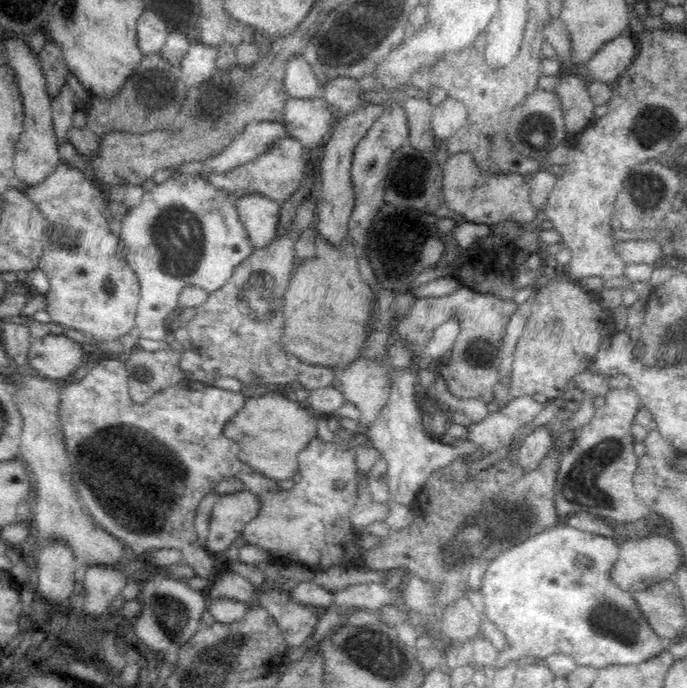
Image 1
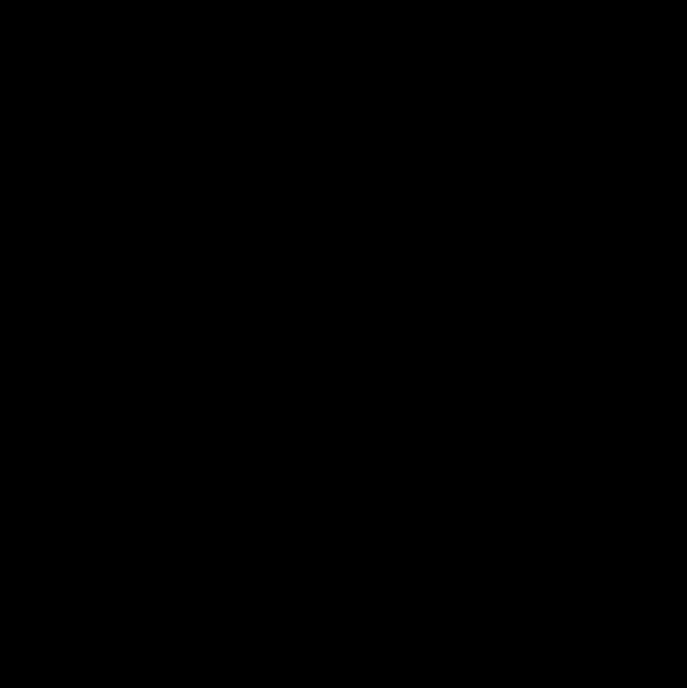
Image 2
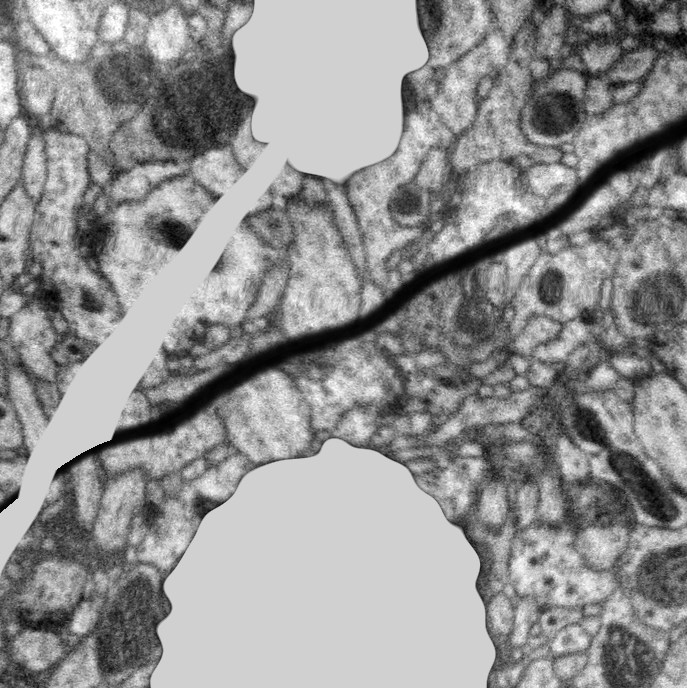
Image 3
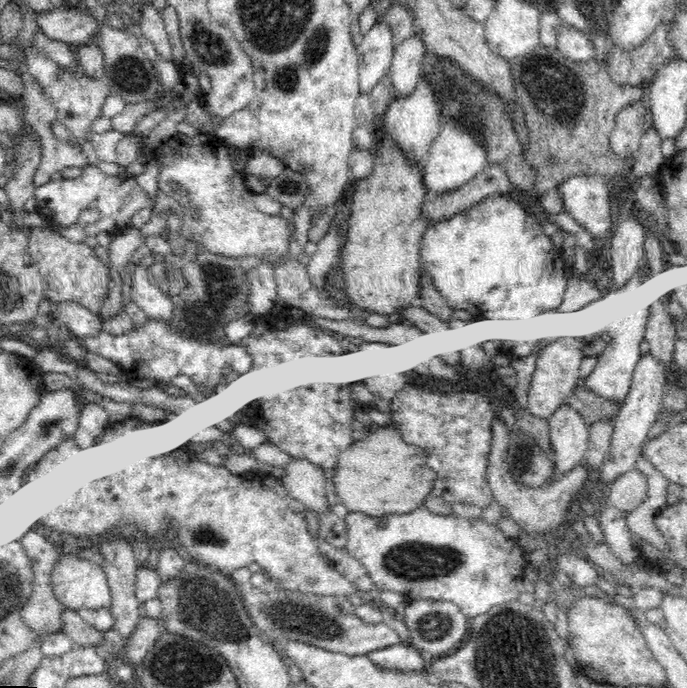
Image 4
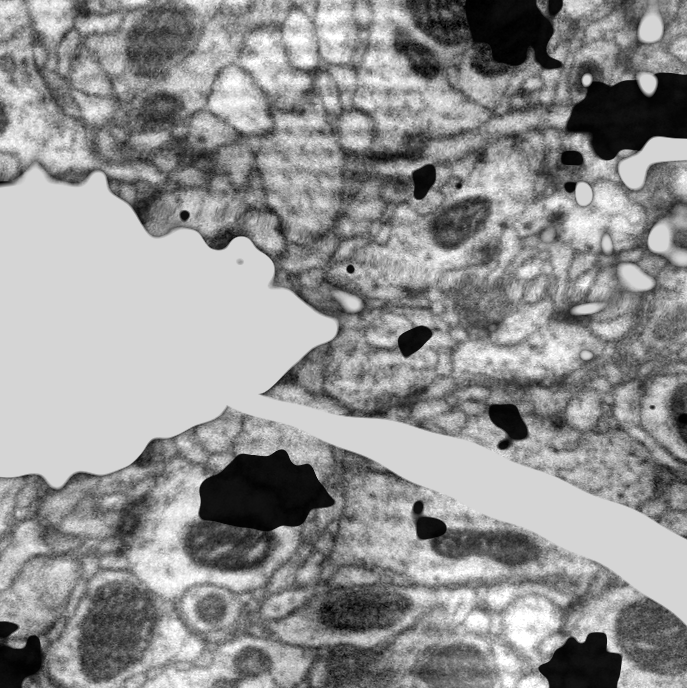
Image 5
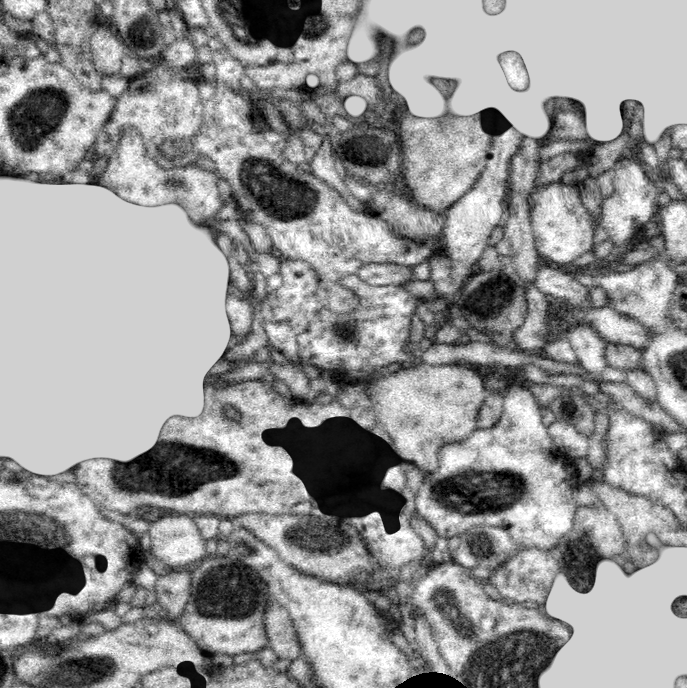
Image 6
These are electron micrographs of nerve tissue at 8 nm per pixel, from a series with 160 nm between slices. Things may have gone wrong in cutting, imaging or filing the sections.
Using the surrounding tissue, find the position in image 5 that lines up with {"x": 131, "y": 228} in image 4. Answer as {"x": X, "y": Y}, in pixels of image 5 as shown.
{"x": 562, "y": 239}

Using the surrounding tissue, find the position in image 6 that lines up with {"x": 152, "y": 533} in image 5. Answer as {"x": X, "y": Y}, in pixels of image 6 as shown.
{"x": 549, "y": 473}

